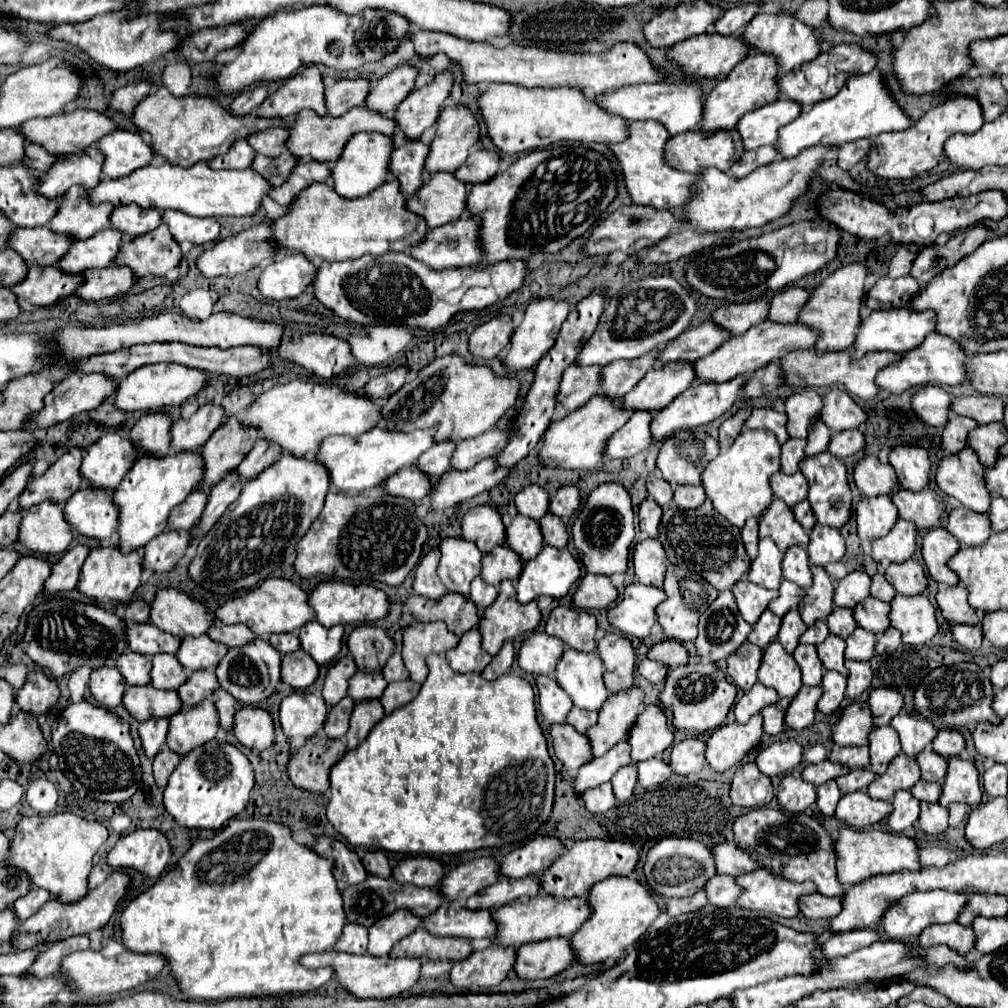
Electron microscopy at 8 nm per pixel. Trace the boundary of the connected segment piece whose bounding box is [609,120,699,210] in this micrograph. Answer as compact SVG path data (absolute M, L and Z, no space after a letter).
M649 120L649 122L629 122L629 138L621 144L609 144L609 148L621 162L625 184L635 204L665 210L669 208L681 210L693 198L693 186L697 184L699 176L681 172L665 160L665 144L669 138L671 136L663 124Z

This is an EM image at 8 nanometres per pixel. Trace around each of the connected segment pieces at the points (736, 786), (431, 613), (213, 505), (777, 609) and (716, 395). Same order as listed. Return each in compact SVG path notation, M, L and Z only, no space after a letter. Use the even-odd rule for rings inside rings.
M747 762L737 768L729 794L735 806L759 808L773 798L773 784L753 762Z
M445 594L439 600L427 600L423 596L409 596L403 608L411 612L417 622L445 622L447 628L461 636L479 622L477 606L461 594Z
M227 472L223 476L223 480L213 486L207 508L201 518L201 524L197 524L197 528L193 528L191 534L197 536L199 532L207 532L221 518L221 514L227 510L227 506L237 500L237 496L241 494L241 488L243 488L241 476L237 472Z
M781 580L779 596L769 602L769 610L773 610L777 616L783 616L791 608L795 608L803 596L805 596L805 590L801 590L797 584L789 580Z
M737 376L729 382L707 382L707 380L705 382L703 380L695 382L683 394L679 394L669 406L665 406L661 412L657 412L657 416L653 418L653 424L651 424L653 438L663 440L663 438L671 436L675 430L689 430L689 428L697 428L697 426L713 422L715 418L719 418L721 414L731 410L731 406L739 398L743 386L745 386L743 376Z

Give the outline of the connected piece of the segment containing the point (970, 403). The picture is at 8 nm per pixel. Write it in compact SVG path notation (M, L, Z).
M975 394L975 396L957 396L951 402L951 410L959 416L967 416L977 420L979 424L989 422L1001 422L1005 404L999 398L987 396L987 394Z

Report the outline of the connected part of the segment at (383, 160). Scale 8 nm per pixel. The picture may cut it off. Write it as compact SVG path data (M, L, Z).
M357 132L345 146L341 158L335 162L331 170L333 186L337 188L337 194L345 198L359 198L367 196L373 188L379 188L389 178L389 162L393 154L393 138L379 134L379 132Z

